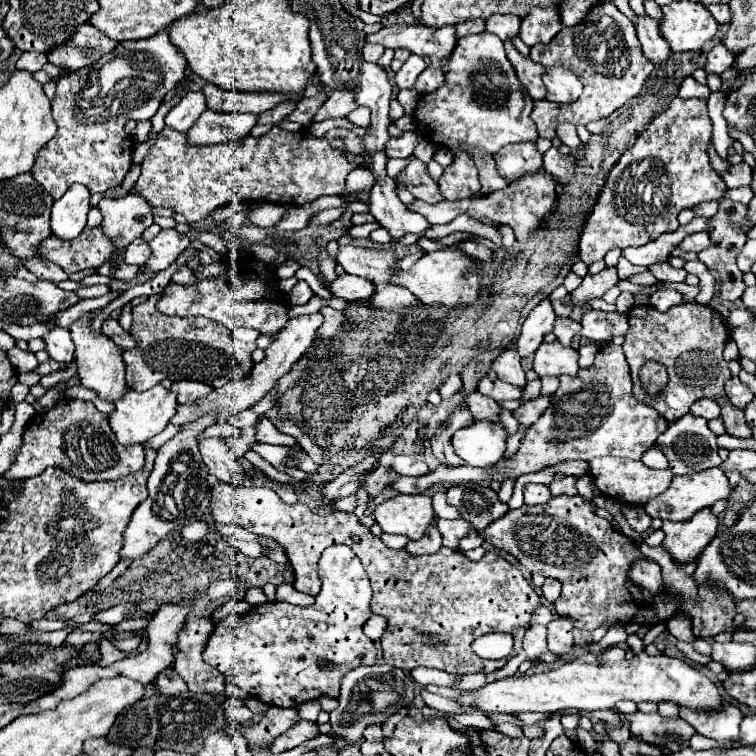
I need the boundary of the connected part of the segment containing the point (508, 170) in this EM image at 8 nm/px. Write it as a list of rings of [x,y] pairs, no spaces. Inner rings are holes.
[[[522,142],[504,146],[500,152],[494,154],[498,164],[498,172],[506,182],[518,180],[522,174],[536,172],[542,168],[542,154],[536,148],[536,142]]]

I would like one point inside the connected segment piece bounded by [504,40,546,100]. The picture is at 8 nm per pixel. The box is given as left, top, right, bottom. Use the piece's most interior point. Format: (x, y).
(529, 73)

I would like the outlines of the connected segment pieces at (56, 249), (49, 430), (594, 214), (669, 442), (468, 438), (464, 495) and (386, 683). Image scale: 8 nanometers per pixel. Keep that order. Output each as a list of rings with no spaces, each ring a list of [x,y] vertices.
[[[102,226],[86,228],[78,238],[70,242],[50,234],[42,246],[38,246],[38,258],[46,258],[58,264],[66,274],[74,274],[84,268],[98,268],[108,262],[112,252],[114,242],[102,234]]]
[[[60,400],[54,408],[40,412],[32,418],[24,432],[24,446],[16,456],[14,466],[4,474],[4,478],[26,480],[30,476],[42,474],[46,468],[60,468],[72,472],[78,480],[86,482],[106,482],[124,478],[144,466],[144,446],[132,444],[124,446],[116,440],[108,424],[108,416],[98,412],[92,402],[84,400]]]
[[[678,96],[672,100],[670,108],[656,116],[648,128],[638,136],[638,140],[620,156],[620,160],[612,166],[612,170],[606,176],[606,182],[602,186],[602,192],[598,196],[598,202],[594,204],[594,210],[588,216],[588,222],[582,230],[580,242],[578,242],[578,258],[584,264],[600,262],[604,260],[606,252],[612,248],[628,248],[628,246],[642,246],[666,232],[674,232],[680,224],[676,220],[680,210],[694,208],[700,202],[710,202],[722,198],[722,192],[726,190],[726,184],[716,174],[716,170],[710,164],[708,156],[708,144],[712,140],[712,120],[708,116],[706,98],[690,98],[680,100]]]
[[[686,414],[686,416],[682,416],[680,420],[672,422],[672,424],[668,426],[668,430],[658,436],[656,448],[660,448],[662,454],[668,458],[670,472],[676,474],[676,476],[682,476],[682,474],[688,474],[688,472],[692,472],[692,470],[700,472],[720,466],[722,459],[718,455],[716,439],[716,434],[708,428],[708,422],[706,422],[704,418]]]
[[[474,422],[454,432],[452,448],[468,466],[494,466],[506,450],[506,432],[500,422]]]
[[[452,486],[446,496],[448,504],[456,506],[460,516],[470,520],[476,530],[486,528],[508,512],[508,504],[500,502],[498,494],[486,486]]]
[[[374,664],[374,666],[358,666],[356,670],[348,672],[342,680],[342,690],[338,698],[338,708],[330,712],[332,732],[350,732],[338,736],[342,744],[358,744],[362,740],[362,732],[370,724],[384,724],[394,712],[412,704],[416,694],[416,682],[408,672],[388,666],[388,664]]]

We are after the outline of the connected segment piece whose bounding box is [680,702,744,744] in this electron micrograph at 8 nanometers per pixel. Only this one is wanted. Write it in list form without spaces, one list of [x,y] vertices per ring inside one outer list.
[[[726,704],[722,712],[712,712],[712,714],[700,714],[690,708],[680,708],[680,716],[696,728],[698,734],[704,734],[708,738],[714,738],[718,744],[726,742],[738,742],[740,740],[740,722],[744,714],[740,712],[738,706]]]

